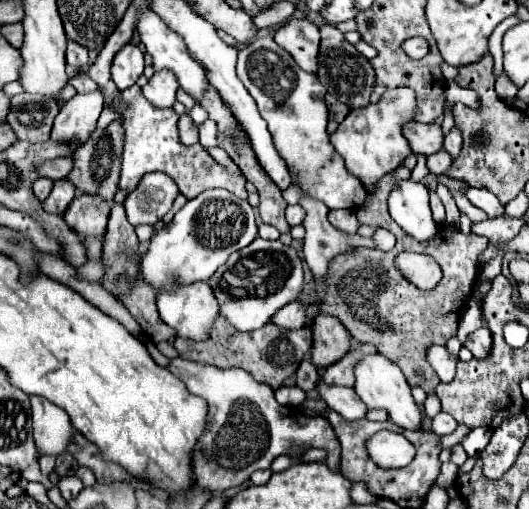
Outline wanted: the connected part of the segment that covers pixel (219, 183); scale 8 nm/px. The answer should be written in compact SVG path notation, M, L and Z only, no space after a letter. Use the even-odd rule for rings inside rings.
M138 84L122 90L120 98L126 104L126 108L116 110L124 128L124 152L122 152L122 170L120 170L120 184L118 184L122 190L134 190L144 174L160 170L176 182L178 190L186 198L196 198L208 188L226 188L238 198L248 196L244 188L246 184L244 176L230 176L200 144L184 146L180 142L176 112L164 112L150 106L150 102L146 102L146 98L142 96ZM210 166L214 166L214 170L210 170Z

